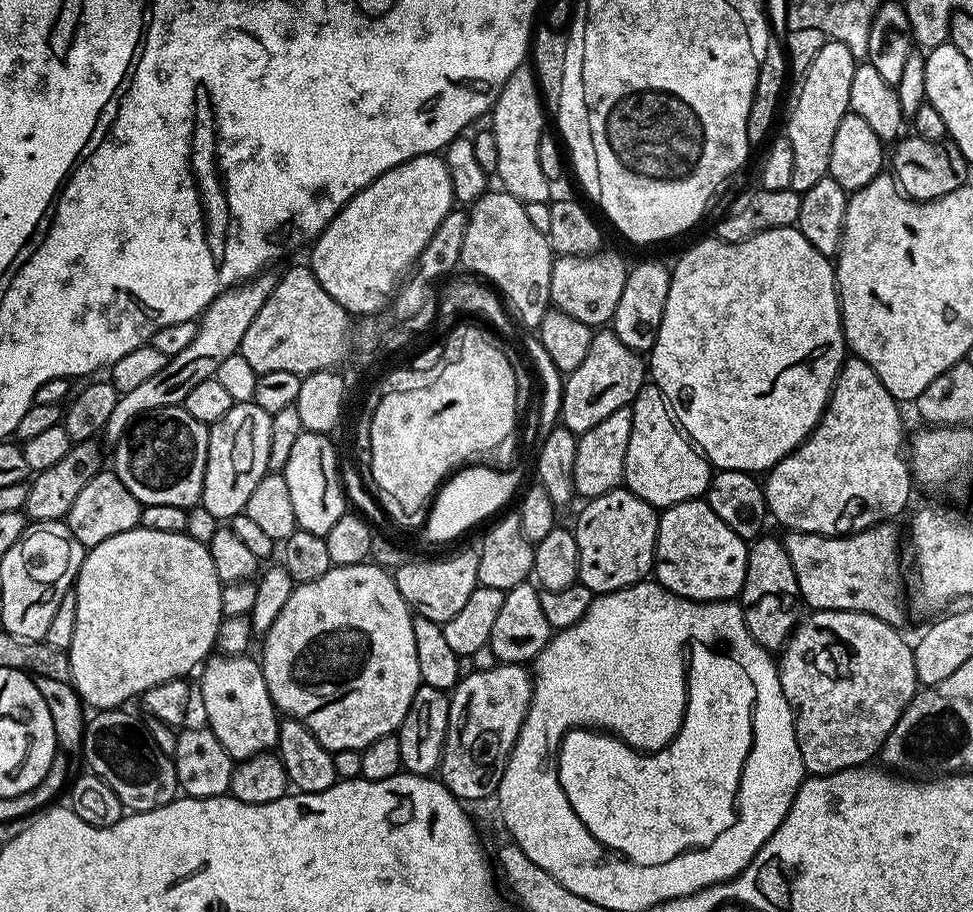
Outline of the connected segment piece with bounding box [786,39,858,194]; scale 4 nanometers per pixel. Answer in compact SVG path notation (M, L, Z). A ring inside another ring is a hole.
M827 39L802 76L804 85L801 86L800 97L788 116L786 129L788 141L794 150L792 188L795 192L802 194L810 190L810 186L822 182L822 178L828 174L834 133L838 131L838 122L842 122L842 118L850 110L850 86L854 82L857 63L854 54L850 54L845 44Z

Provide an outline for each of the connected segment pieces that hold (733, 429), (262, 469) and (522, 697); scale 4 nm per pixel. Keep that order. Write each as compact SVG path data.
M775 228L754 234L742 242L726 242L719 238L700 240L693 248L688 248L680 256L676 268L671 269L670 294L666 294L666 310L658 326L658 338L654 342L646 364L650 369L651 383L657 384L668 407L676 418L685 436L704 453L713 469L725 472L738 470L753 474L767 473L782 458L786 458L818 426L832 396L836 376L846 359L844 327L840 321L840 293L836 290L836 270L833 261L818 254L800 229Z
M236 402L218 423L208 429L208 457L204 489L200 495L200 504L217 522L231 521L233 516L243 513L254 486L269 473L270 426L272 413L262 410L255 402Z
M497 662L494 670L474 671L469 677L460 678L451 689L448 733L438 776L457 800L495 797L532 701L532 678L533 673L525 665Z

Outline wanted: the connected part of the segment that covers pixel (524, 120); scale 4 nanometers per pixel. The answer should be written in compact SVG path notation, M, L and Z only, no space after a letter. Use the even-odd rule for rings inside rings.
M522 66L510 74L510 78L500 88L496 105L490 113L490 131L498 141L498 166L495 175L500 176L503 191L514 198L530 202L548 204L553 199L553 185L542 174L542 166L538 166L538 142L546 134L544 128L544 111L546 105L540 95L540 85L536 82L535 71L531 67Z

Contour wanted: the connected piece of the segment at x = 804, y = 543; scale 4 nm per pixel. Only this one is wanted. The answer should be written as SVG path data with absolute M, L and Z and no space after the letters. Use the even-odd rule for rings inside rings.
M892 522L875 524L861 532L846 536L819 536L813 532L789 531L783 537L786 554L790 554L790 566L794 566L794 578L798 578L801 601L809 609L822 611L862 611L880 618L882 622L902 625L904 608L900 605L900 532Z

